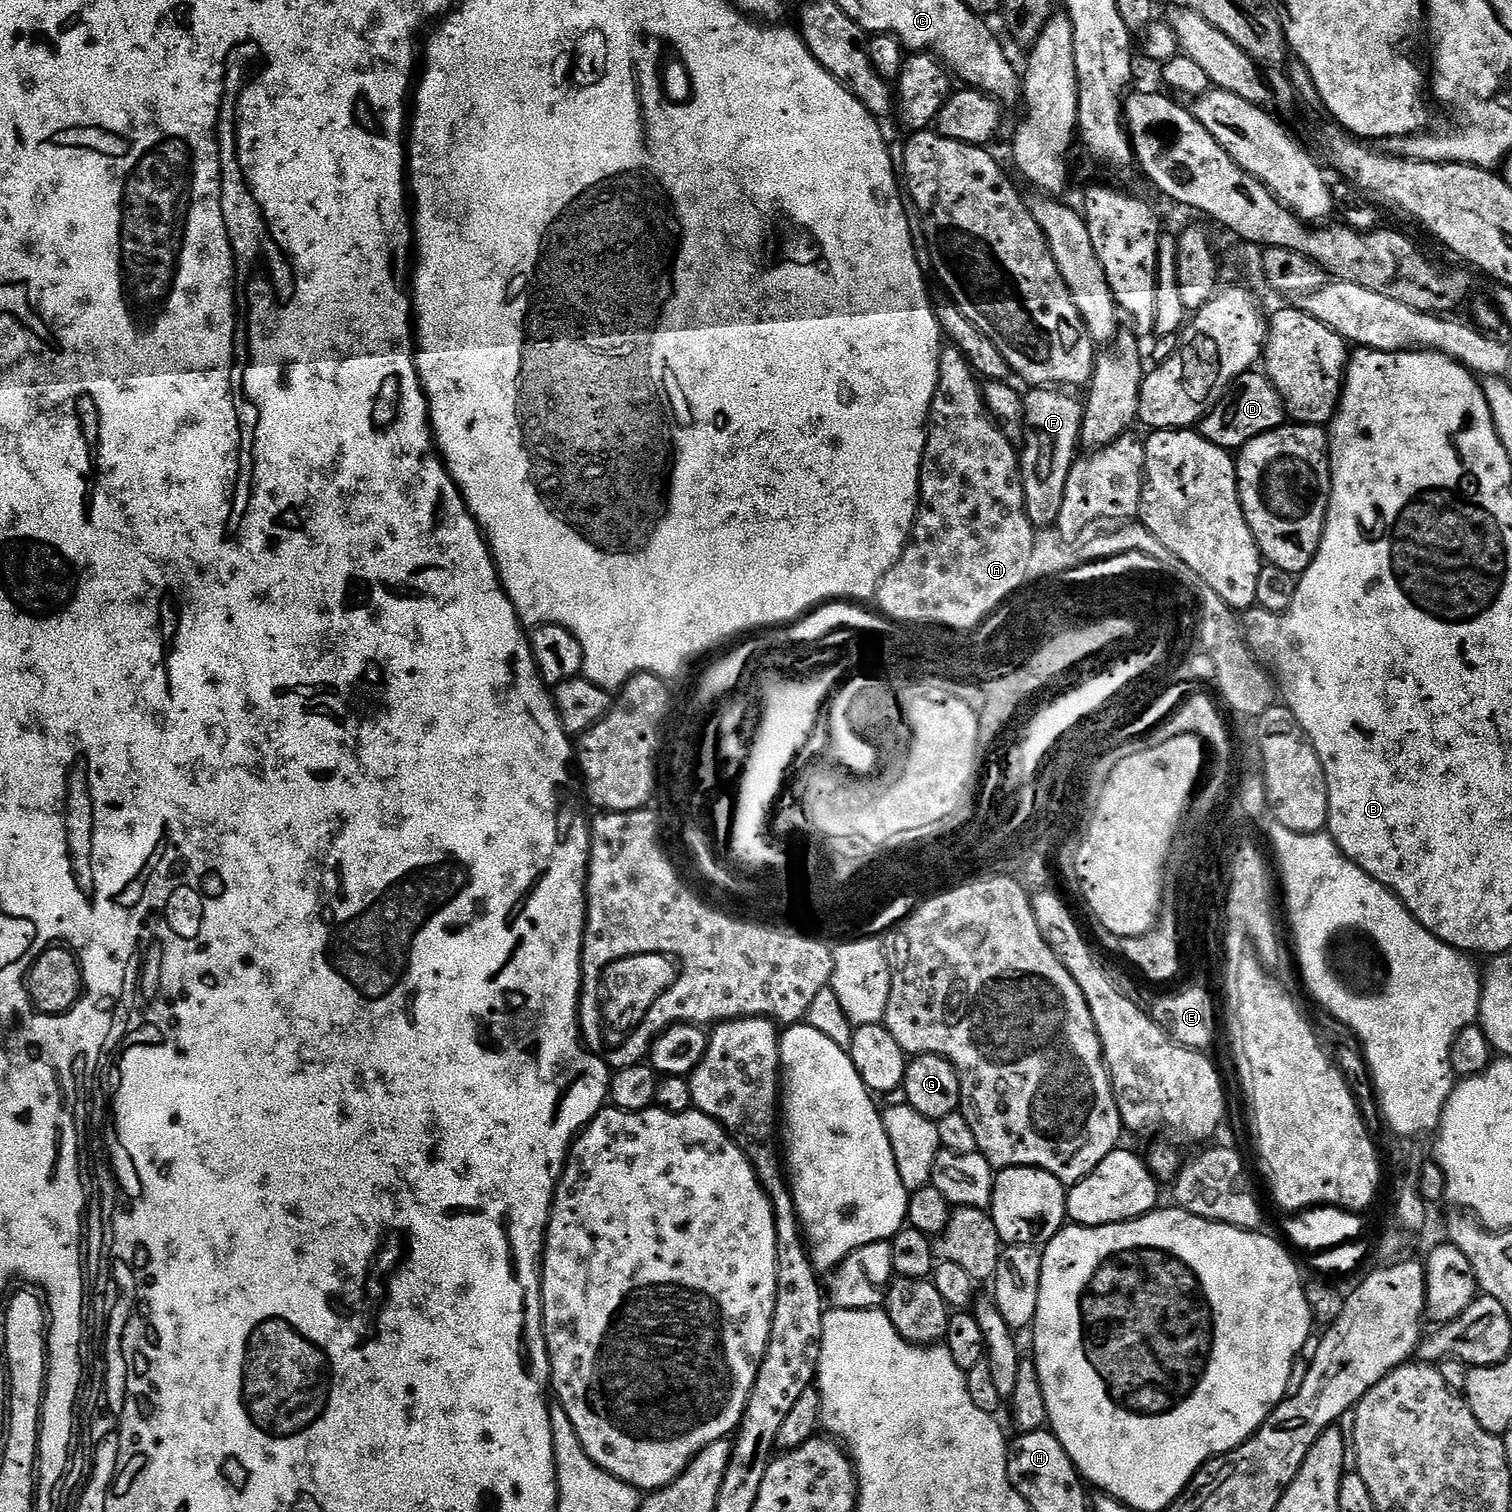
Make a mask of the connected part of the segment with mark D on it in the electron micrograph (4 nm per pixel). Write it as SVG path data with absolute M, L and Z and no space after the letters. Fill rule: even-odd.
M1253 370L1240 376L1228 395L1200 421L1198 431L1201 436L1214 442L1214 446L1239 450L1246 442L1281 427L1285 420L1284 403L1278 390L1274 390L1263 371Z

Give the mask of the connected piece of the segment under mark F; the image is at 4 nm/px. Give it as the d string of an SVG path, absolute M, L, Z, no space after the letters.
M1032 386L1027 391L1023 393L1024 429L1022 437L1024 436L1024 448L1022 444L1018 452L1020 481L1024 487L1024 505L1033 528L1055 528L1058 522L1058 514L1062 514L1062 498L1066 494L1066 478L1078 456L1076 448L1078 449L1080 444L1080 427L1084 417L1084 404L1081 401L1076 401L1068 393L1071 391L1061 390L1056 386Z

